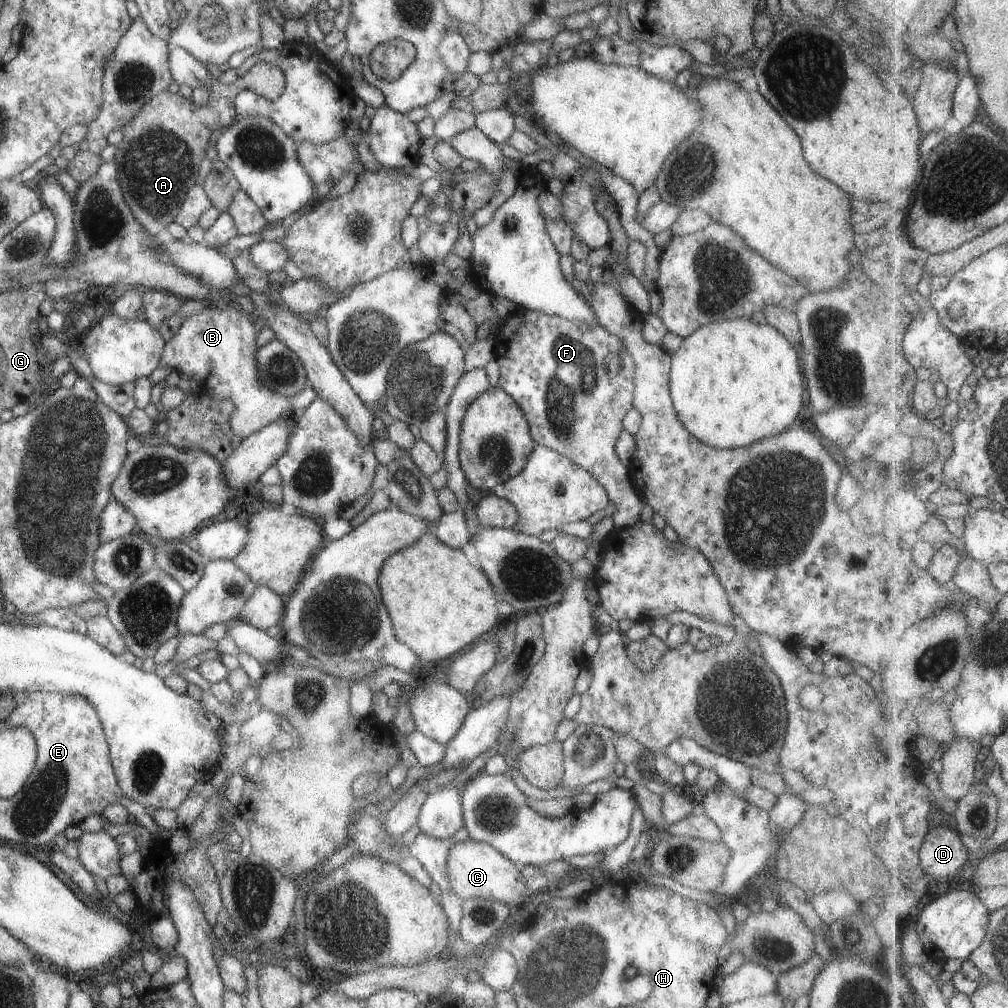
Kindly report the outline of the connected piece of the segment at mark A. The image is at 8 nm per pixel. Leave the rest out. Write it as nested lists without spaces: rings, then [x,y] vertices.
[[[259,61],[230,85],[214,79],[207,90],[206,103],[198,108],[190,99],[181,97],[179,92],[162,90],[143,104],[139,112],[120,128],[122,139],[114,146],[113,158],[118,164],[118,181],[133,218],[149,235],[155,235],[174,222],[185,193],[195,185],[209,138],[235,121],[234,96],[247,89],[267,100],[273,100],[284,89],[283,73],[277,66]]]

